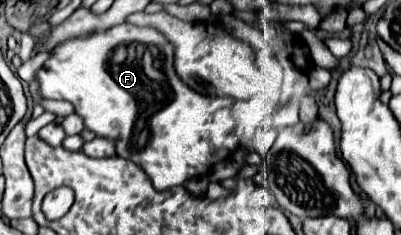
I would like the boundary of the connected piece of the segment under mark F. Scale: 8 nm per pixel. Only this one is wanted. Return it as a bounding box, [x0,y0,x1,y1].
[38,24,234,190]

